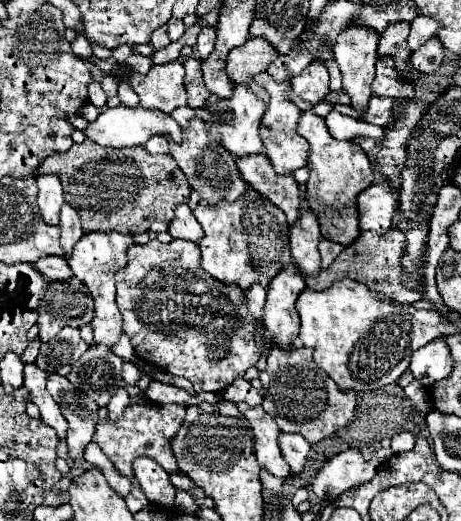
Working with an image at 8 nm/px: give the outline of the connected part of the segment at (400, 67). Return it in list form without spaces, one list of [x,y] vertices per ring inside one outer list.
[[[395,23],[393,27],[387,27],[385,35],[379,39],[379,57],[391,57],[395,63],[395,71],[405,83],[411,83],[413,87],[421,83],[421,73],[409,69],[409,59],[411,51],[407,47],[407,37],[409,35],[409,23]]]

